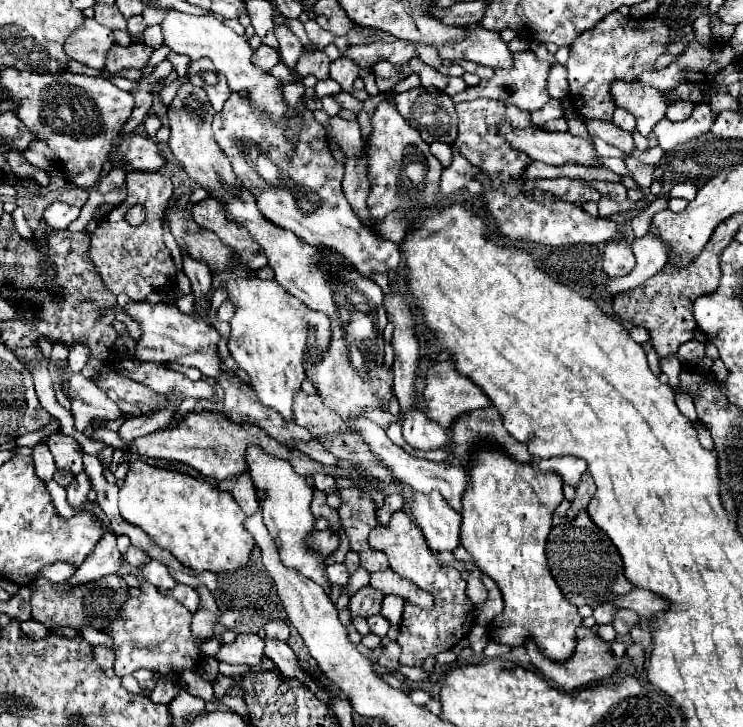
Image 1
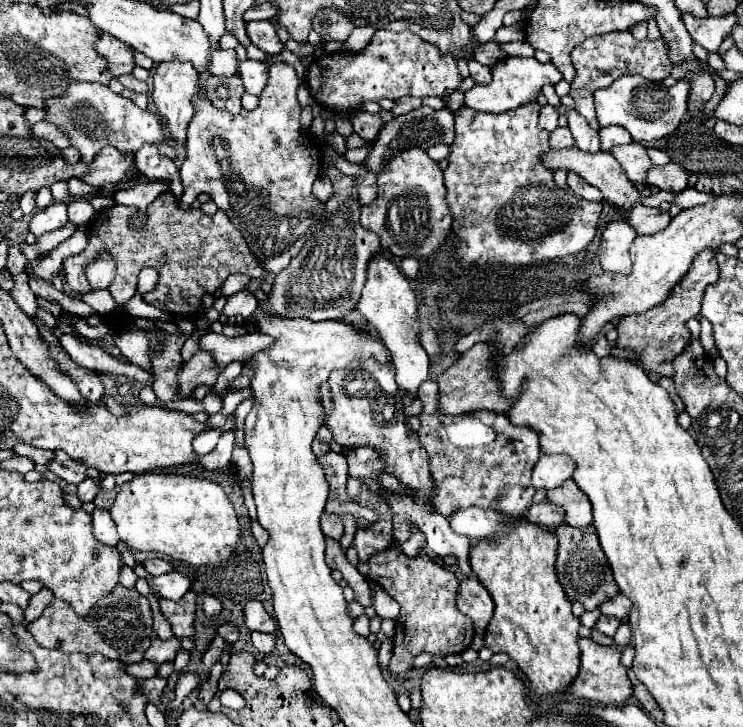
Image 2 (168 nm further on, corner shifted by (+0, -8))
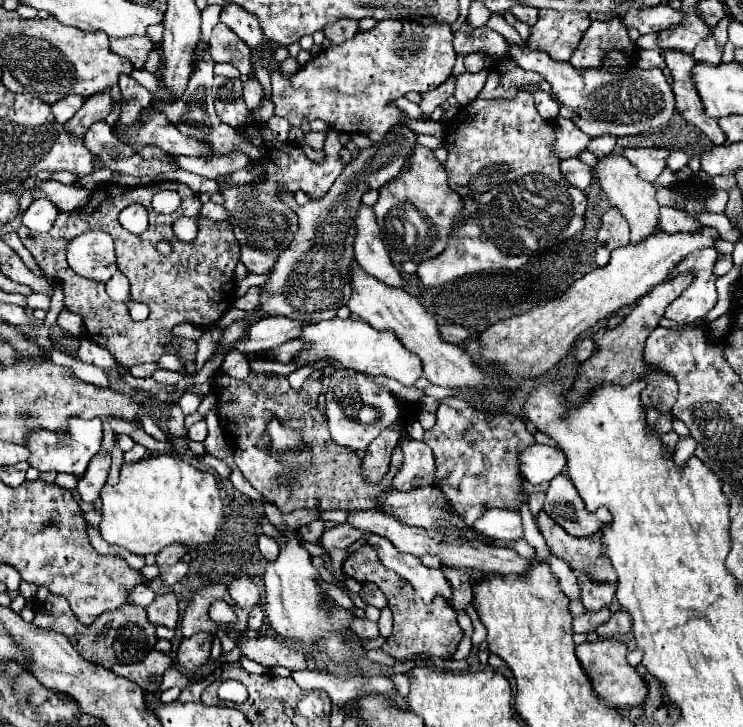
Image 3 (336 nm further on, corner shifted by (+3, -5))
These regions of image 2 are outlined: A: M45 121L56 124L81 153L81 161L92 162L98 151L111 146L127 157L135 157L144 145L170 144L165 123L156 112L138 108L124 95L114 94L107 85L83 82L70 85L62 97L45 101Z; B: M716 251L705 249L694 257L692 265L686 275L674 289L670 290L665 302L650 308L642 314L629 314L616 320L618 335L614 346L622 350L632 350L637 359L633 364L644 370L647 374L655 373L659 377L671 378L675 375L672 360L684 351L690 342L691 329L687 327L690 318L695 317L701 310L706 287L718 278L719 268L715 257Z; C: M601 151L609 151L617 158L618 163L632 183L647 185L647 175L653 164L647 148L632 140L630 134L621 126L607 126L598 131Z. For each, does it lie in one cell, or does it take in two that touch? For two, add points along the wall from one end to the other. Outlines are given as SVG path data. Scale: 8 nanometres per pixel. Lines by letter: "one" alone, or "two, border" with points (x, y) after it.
A: one
B: one
C: two, border (633, 141), (615, 145), (609, 151)

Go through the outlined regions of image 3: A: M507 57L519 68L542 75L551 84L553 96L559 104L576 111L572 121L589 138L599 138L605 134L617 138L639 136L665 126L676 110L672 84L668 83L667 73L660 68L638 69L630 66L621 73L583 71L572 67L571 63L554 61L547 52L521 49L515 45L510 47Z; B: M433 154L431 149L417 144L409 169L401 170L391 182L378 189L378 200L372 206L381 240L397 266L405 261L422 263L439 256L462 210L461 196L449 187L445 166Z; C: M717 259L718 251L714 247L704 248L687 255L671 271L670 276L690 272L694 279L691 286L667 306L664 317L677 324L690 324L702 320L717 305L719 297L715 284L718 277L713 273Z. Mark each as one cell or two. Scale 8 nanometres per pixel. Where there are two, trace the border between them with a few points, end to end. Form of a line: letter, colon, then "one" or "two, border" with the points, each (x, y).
A: one
B: one
C: one

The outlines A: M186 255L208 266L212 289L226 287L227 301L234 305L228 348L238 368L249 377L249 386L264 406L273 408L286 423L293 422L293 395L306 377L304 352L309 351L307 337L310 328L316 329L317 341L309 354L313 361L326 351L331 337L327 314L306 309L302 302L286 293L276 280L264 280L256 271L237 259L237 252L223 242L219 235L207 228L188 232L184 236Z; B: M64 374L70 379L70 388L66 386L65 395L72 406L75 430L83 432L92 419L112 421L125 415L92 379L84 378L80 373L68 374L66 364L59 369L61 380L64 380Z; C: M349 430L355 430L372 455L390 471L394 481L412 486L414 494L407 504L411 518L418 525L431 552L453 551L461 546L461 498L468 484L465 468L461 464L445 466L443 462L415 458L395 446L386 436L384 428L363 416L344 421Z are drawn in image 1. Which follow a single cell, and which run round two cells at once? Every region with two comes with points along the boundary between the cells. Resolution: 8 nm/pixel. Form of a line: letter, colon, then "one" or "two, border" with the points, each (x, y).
A: one
B: one
C: two, border (414, 491), (425, 494), (436, 491), (451, 508), (460, 513)

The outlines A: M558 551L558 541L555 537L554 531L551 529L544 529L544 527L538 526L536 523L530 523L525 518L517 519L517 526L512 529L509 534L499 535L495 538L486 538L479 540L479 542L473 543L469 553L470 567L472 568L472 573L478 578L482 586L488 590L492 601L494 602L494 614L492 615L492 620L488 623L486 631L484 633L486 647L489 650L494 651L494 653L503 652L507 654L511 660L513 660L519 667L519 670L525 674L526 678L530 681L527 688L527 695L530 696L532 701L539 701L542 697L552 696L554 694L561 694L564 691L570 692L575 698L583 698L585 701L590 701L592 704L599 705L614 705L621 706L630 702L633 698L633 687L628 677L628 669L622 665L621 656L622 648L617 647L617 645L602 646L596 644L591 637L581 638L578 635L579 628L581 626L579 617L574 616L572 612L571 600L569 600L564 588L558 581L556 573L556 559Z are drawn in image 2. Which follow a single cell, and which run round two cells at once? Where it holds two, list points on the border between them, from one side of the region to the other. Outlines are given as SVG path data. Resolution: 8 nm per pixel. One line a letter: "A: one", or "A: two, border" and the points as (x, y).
A: two, border (580, 637), (577, 643), (580, 650), (578, 673), (567, 689)

